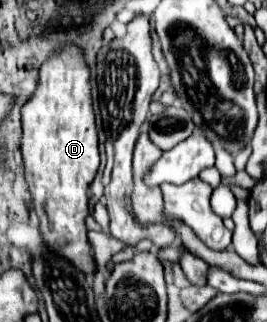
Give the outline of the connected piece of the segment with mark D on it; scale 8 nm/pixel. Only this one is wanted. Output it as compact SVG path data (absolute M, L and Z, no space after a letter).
M63 45L61 51L41 65L37 91L21 107L21 115L21 155L31 203L37 213L45 211L49 221L45 227L41 225L43 241L49 243L49 247L57 247L57 251L61 251L67 259L73 259L81 271L91 273L95 263L87 241L85 217L89 215L87 189L99 167L99 143L91 101L91 73L79 45Z

